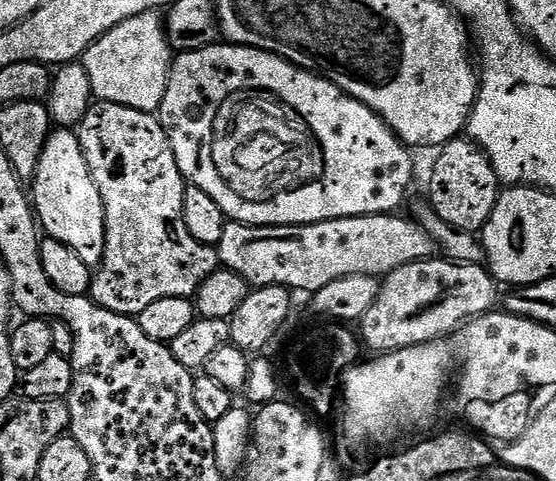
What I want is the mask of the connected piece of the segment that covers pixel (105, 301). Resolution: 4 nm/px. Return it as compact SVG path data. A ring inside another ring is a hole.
M100 102L87 112L77 128L77 134L105 205L107 254L91 280L91 300L115 314L138 317L143 309L162 298L191 299L199 286L214 271L220 270L221 264L218 250L198 243L185 225L183 206L188 184L179 172L177 157L162 123L149 112Z

